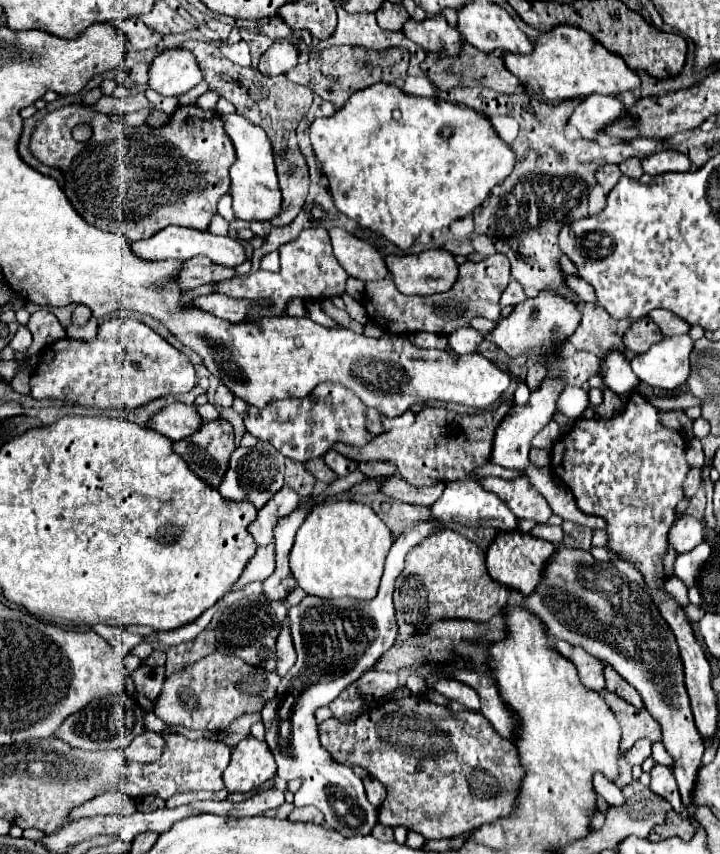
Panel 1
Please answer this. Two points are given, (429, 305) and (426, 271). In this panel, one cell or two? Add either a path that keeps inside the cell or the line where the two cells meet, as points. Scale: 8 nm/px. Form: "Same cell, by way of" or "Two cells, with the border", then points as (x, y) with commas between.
Two cells, with the border (390, 276), (396, 288), (402, 294), (423, 297), (433, 296), (434, 294), (447, 292), (452, 287), (452, 284), (454, 284), (458, 277), (459, 265)

